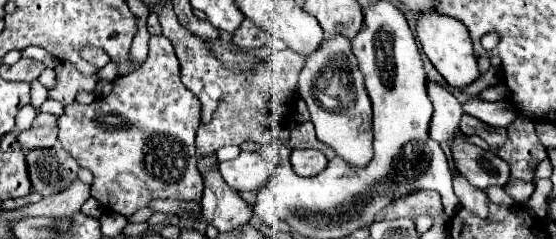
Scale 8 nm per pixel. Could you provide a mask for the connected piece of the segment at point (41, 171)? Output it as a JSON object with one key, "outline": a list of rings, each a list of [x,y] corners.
{"outline":[[[49,147],[31,149],[27,153],[27,169],[33,189],[47,197],[67,189],[77,179],[79,165],[65,149]]]}

